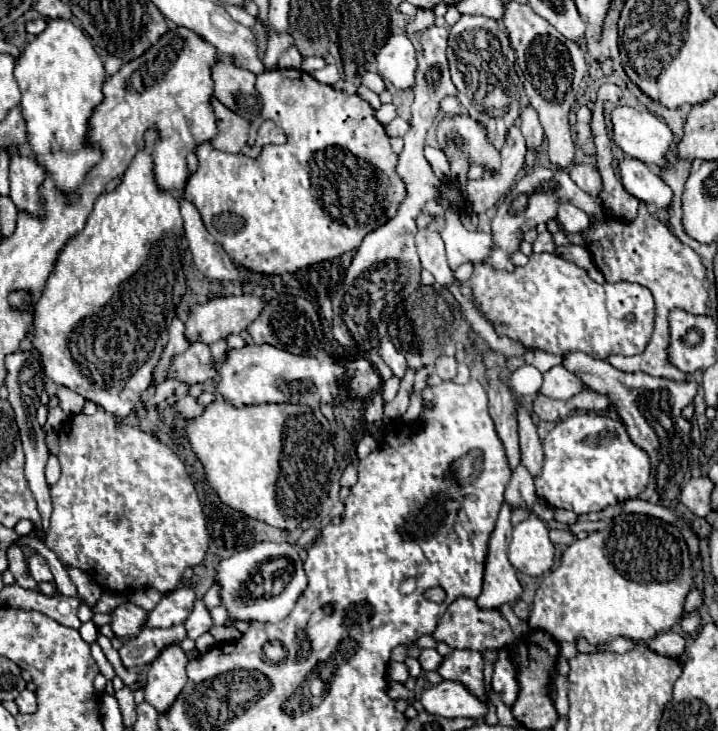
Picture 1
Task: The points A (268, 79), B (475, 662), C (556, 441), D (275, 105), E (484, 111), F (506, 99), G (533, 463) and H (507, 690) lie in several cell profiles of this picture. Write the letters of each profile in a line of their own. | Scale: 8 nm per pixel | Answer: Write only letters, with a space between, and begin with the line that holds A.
A D
B
C
E F
G
H

